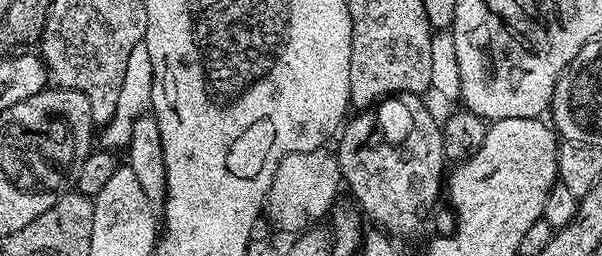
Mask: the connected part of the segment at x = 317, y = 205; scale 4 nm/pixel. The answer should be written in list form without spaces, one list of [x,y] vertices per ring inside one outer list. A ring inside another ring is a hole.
[[[327,149],[299,150],[288,154],[278,164],[278,172],[268,189],[266,203],[266,218],[269,218],[276,226],[284,230],[296,230],[303,232],[313,224],[319,223],[320,218],[333,209],[332,201],[336,193],[342,190],[340,165],[336,162],[335,153]]]

